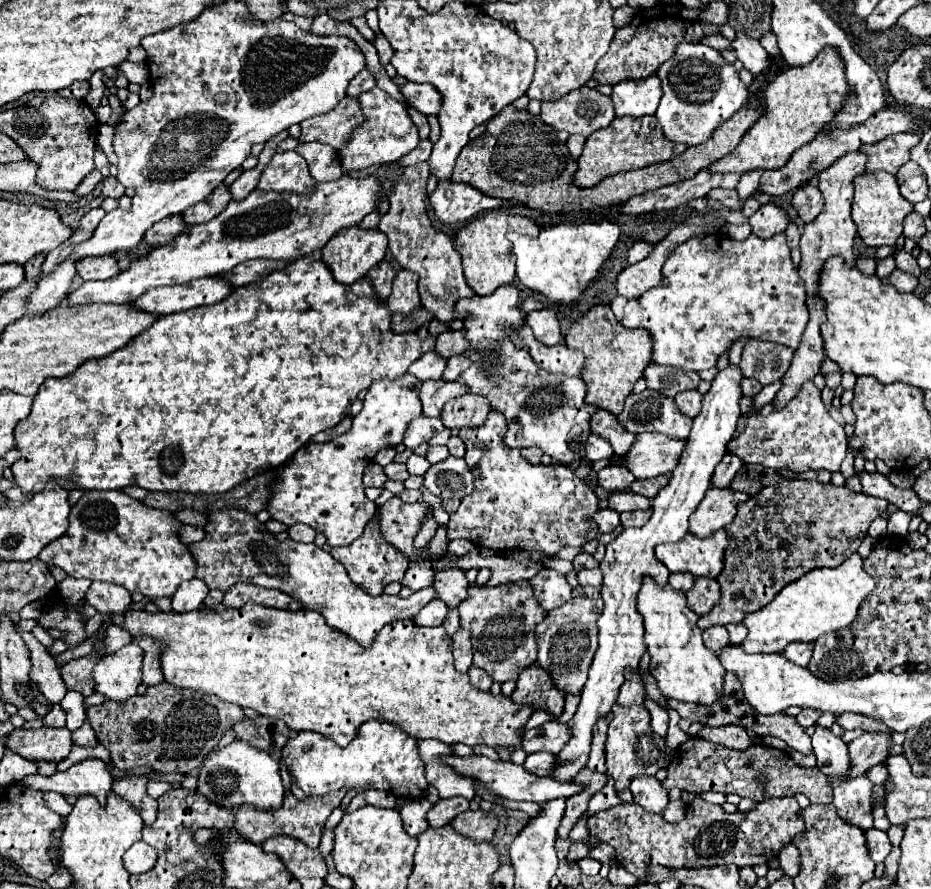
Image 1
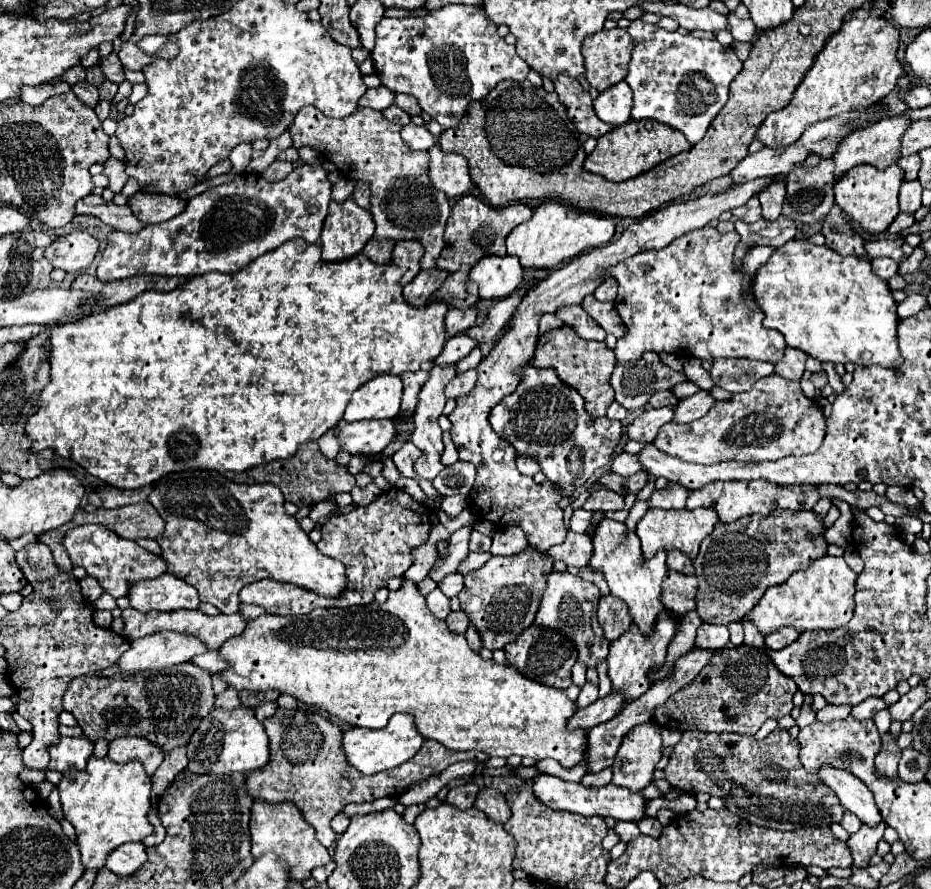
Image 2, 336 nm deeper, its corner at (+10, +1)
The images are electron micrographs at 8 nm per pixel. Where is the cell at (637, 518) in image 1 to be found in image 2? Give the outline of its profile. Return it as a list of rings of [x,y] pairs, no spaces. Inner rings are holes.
[[[671,483],[665,489],[655,489],[653,495],[647,499],[649,509],[683,509],[685,501],[687,501],[689,489],[685,487],[677,487],[675,483]]]

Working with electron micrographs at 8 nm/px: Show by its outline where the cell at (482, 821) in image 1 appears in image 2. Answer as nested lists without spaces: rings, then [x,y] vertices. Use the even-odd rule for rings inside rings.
[[[483,789],[477,795],[473,807],[479,809],[479,811],[483,811],[491,821],[497,821],[501,825],[511,817],[511,811],[507,807],[505,797],[499,791],[495,791],[495,789]]]

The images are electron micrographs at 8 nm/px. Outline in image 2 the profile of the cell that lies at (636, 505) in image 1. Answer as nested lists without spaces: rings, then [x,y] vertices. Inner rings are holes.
[[[599,489],[589,495],[583,509],[587,511],[621,511],[625,507],[625,499],[609,489]]]

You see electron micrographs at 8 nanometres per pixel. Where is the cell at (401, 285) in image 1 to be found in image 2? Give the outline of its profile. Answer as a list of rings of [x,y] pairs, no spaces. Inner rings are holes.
[[[397,241],[393,247],[393,255],[391,255],[391,263],[401,267],[405,273],[401,277],[401,287],[405,287],[407,283],[413,281],[413,277],[419,273],[419,259],[423,257],[423,247],[417,241]]]

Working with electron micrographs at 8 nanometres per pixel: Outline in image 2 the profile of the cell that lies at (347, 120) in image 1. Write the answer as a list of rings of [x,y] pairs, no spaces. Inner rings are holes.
[[[301,107],[289,127],[293,147],[311,147],[333,161],[347,179],[369,183],[371,215],[377,223],[375,235],[379,239],[417,239],[425,247],[421,269],[433,269],[443,249],[443,233],[451,207],[445,193],[435,189],[427,177],[429,153],[409,151],[399,131],[401,125],[387,121],[381,111],[369,107],[359,107],[353,115],[343,119],[327,117],[317,111],[317,107]]]

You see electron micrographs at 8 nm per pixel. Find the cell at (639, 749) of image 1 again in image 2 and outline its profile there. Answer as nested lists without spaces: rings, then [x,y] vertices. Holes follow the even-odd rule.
[[[661,615],[661,619],[657,621],[657,627],[653,631],[653,635],[649,637],[641,637],[641,633],[635,629],[629,629],[627,633],[623,633],[619,639],[615,639],[609,645],[609,655],[607,655],[607,673],[609,679],[613,683],[613,693],[623,693],[625,695],[625,705],[629,705],[631,701],[639,699],[651,685],[649,681],[649,673],[655,667],[661,667],[665,661],[665,649],[671,643],[675,635],[675,627],[673,627],[673,619],[669,619],[667,615]]]

